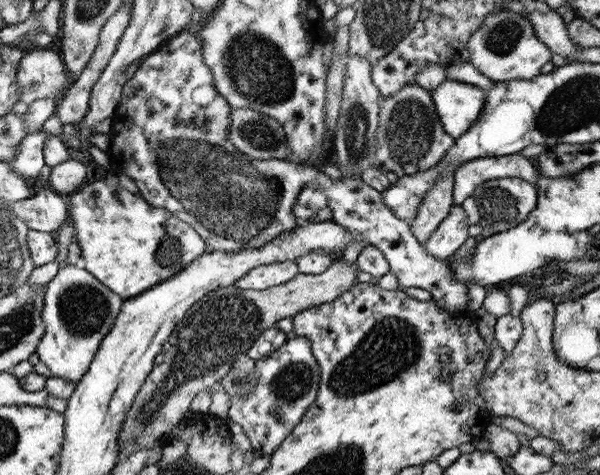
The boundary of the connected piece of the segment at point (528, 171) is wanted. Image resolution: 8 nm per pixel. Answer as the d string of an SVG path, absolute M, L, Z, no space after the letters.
M518 153L497 157L478 157L457 165L453 171L453 203L460 205L477 185L499 178L521 178L535 185L538 178L533 158Z

